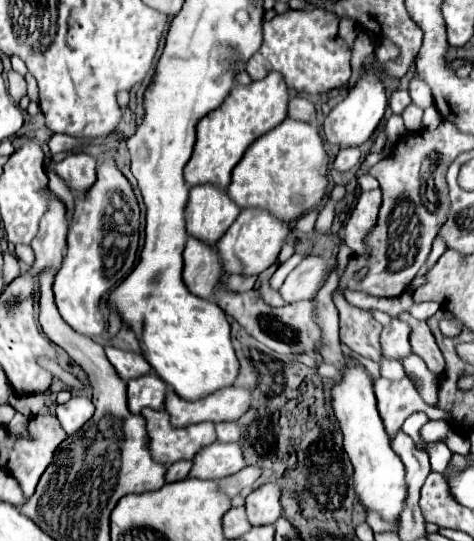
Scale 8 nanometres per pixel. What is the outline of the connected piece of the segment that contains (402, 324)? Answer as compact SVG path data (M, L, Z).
M392 317L390 325L382 329L380 343L382 343L382 355L390 359L404 359L410 353L410 325L406 321L398 321L398 317Z

